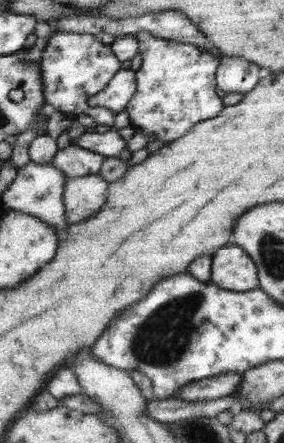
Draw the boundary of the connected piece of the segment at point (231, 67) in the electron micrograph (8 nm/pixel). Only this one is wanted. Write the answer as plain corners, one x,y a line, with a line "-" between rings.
225,55
216,72
216,86
226,93
246,93
259,84
262,76
257,64

